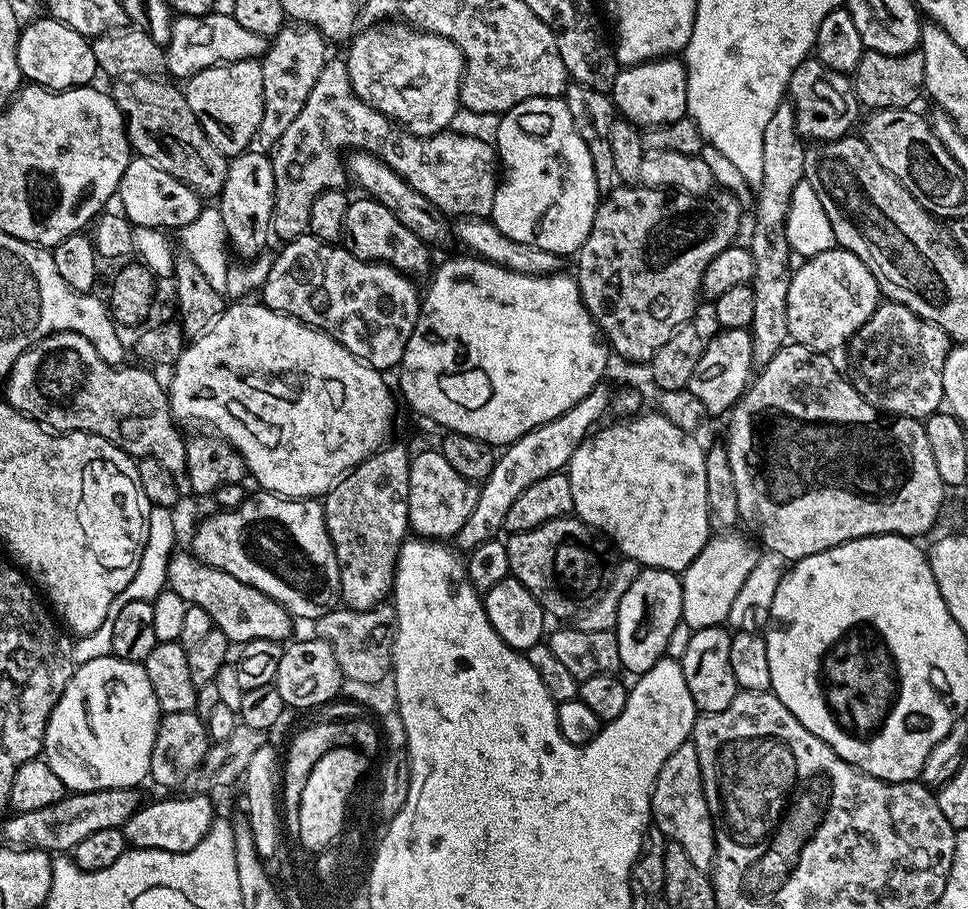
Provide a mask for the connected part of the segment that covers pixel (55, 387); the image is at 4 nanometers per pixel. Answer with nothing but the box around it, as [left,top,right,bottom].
[3,332,188,474]

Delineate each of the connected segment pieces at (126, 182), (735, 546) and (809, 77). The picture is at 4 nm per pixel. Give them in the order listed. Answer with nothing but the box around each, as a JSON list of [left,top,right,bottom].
[[118,155,202,230],[681,532,760,631],[786,58,862,142]]

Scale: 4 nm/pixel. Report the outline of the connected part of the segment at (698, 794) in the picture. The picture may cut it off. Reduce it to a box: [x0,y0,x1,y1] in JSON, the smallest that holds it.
[650,742,716,873]

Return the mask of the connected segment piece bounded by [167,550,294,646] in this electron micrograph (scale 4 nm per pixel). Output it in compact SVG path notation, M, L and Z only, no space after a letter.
M191 551L173 552L168 563L167 587L180 595L187 605L202 606L202 610L210 614L213 625L222 630L222 634L226 634L233 645L243 646L255 640L284 642L293 635L293 616L278 602L274 602L274 598L262 594L262 590L246 582L238 582L234 574L226 574L214 566L203 564Z

